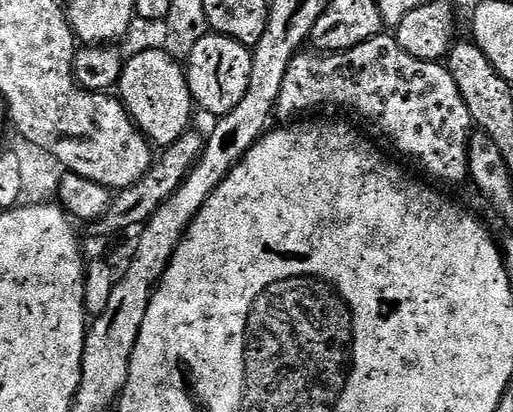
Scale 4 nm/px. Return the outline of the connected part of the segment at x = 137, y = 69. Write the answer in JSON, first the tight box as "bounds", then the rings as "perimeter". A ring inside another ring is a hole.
{"bounds":[118,48,194,148],"perimeter":[[[163,48],[140,50],[132,59],[129,57],[123,63],[118,83],[118,97],[135,123],[136,129],[149,143],[163,148],[174,144],[181,136],[189,133],[188,121],[192,118],[194,103],[188,90],[186,70]]]}

